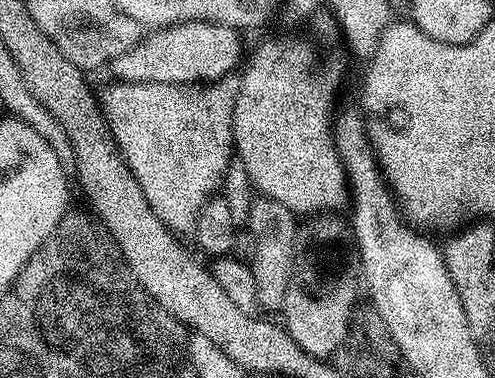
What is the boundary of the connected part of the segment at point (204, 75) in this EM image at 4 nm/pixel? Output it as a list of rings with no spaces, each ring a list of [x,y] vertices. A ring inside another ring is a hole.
[[[179,23],[147,35],[122,57],[112,60],[110,70],[126,83],[207,83],[237,70],[241,59],[236,35],[233,28],[220,23]]]

